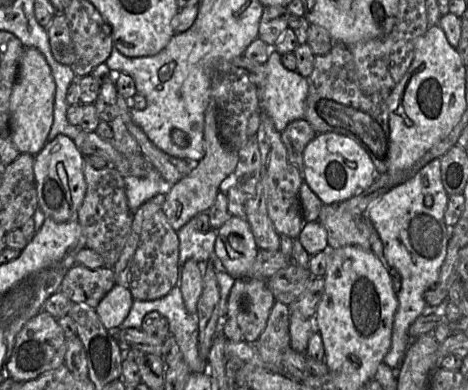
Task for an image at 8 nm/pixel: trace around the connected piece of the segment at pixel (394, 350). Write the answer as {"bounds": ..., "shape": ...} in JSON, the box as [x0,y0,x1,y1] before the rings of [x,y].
{"bounds":[365,158,452,370],"shape":[[[440,158],[423,166],[413,177],[373,201],[365,210],[383,244],[383,254],[388,264],[401,275],[401,288],[396,293],[398,306],[395,312],[389,351],[383,359],[394,370],[399,370],[409,346],[409,327],[428,307],[423,293],[437,283],[445,260],[452,228],[446,226],[444,213],[449,194],[441,180]]]}

